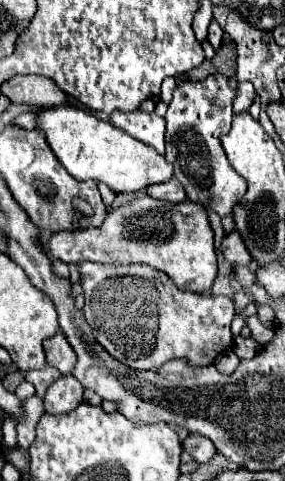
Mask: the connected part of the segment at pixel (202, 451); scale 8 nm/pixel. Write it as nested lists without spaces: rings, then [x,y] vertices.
[[[191,433],[191,435],[183,441],[183,447],[185,447],[185,451],[187,451],[199,465],[207,463],[207,461],[217,453],[215,445],[213,445],[209,439],[205,439],[205,437],[201,437],[201,435],[195,435],[195,433]]]

